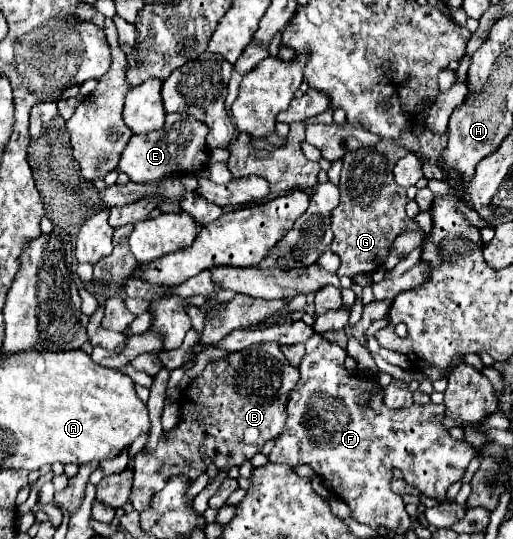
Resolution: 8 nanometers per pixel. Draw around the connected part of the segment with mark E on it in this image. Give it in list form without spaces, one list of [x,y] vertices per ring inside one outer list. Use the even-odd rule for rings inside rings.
[[[168,114],[162,130],[130,138],[126,150],[122,152],[118,170],[126,172],[128,178],[136,184],[150,184],[174,174],[198,174],[208,166],[210,158],[210,150],[206,146],[208,132],[210,128],[206,128],[204,122],[198,122],[196,118],[190,118],[190,114]]]

